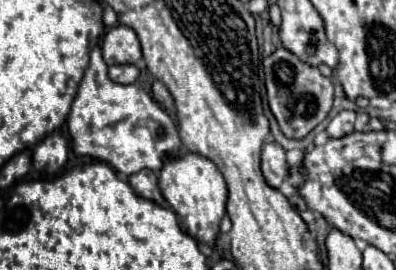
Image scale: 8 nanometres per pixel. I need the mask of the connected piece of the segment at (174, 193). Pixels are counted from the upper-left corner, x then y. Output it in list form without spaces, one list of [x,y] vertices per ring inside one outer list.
[[[185,154],[173,160],[165,160],[159,172],[159,188],[169,206],[175,210],[183,230],[205,246],[215,248],[219,224],[227,204],[227,184],[217,166],[199,154]]]

